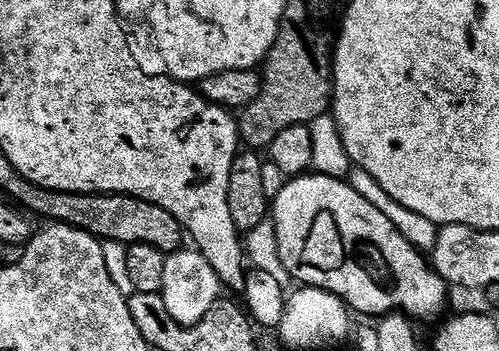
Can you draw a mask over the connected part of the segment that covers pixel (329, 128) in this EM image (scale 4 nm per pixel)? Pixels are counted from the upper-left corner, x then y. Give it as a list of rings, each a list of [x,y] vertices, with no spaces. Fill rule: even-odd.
[[[328,114],[317,118],[309,127],[313,138],[311,168],[318,175],[328,176],[334,180],[349,177],[353,190],[357,190],[357,194],[361,194],[361,198],[377,205],[381,214],[385,214],[385,218],[389,218],[389,222],[393,222],[393,226],[397,226],[397,230],[401,230],[401,234],[405,234],[405,238],[414,248],[418,248],[424,254],[429,254],[435,249],[440,225],[429,222],[429,218],[421,218],[421,214],[417,214],[413,210],[405,210],[405,206],[401,206],[401,202],[393,202],[393,198],[389,198],[389,194],[385,194],[385,190],[381,190],[381,186],[377,186],[377,182],[373,182],[373,178],[369,174],[365,174],[365,170],[353,167],[349,158],[349,150],[345,150],[345,142],[341,142],[341,130],[337,126],[334,115]]]

